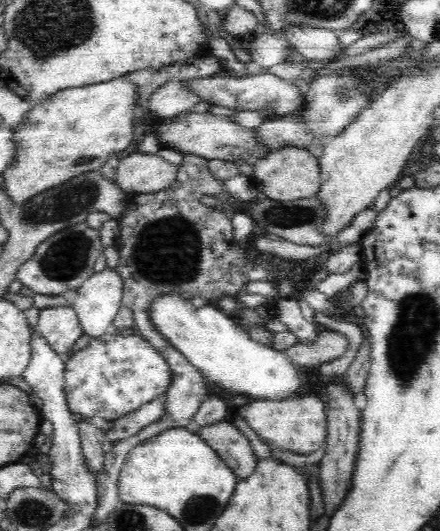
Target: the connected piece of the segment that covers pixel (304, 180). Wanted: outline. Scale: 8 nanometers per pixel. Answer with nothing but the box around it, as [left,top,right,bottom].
[252,146,321,202]

